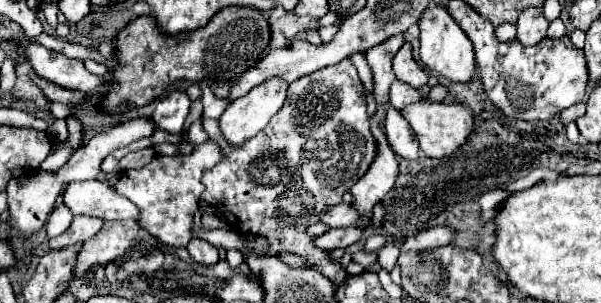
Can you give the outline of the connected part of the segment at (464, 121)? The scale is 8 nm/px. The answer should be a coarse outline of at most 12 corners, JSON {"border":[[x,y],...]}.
{"border":[[413,103],[399,113],[431,159],[455,153],[473,129],[457,103]]}

